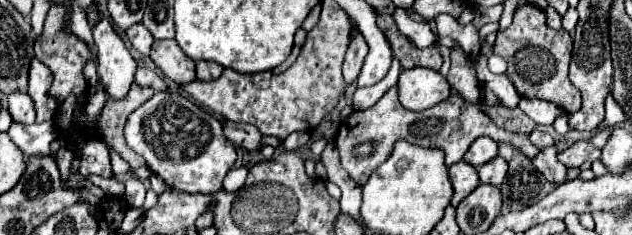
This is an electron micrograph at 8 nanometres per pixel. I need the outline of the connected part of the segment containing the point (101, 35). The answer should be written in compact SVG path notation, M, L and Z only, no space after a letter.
M101 19L97 23L97 29L93 29L93 39L99 51L97 53L99 79L105 85L109 97L123 99L135 79L137 63L107 19Z

